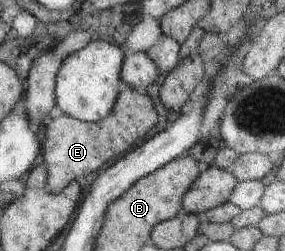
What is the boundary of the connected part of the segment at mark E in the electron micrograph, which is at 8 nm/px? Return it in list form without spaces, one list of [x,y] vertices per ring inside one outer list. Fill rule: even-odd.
[[[132,87],[120,91],[113,102],[113,107],[104,118],[96,122],[81,121],[68,115],[60,114],[44,128],[44,142],[40,148],[47,177],[43,189],[57,193],[69,182],[81,181],[87,174],[96,172],[108,160],[122,156],[130,150],[157,121],[157,112],[146,93],[138,94]]]

